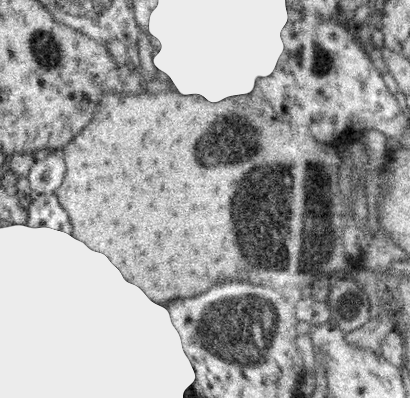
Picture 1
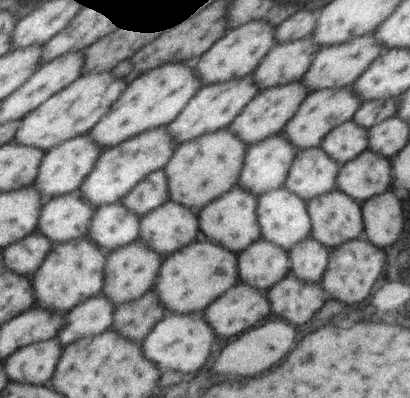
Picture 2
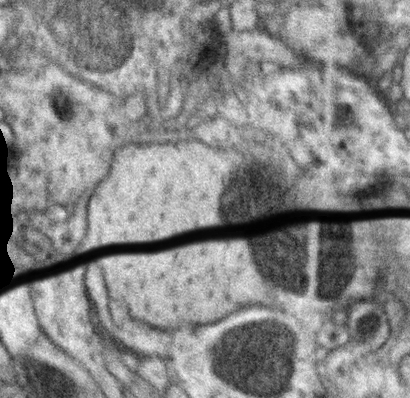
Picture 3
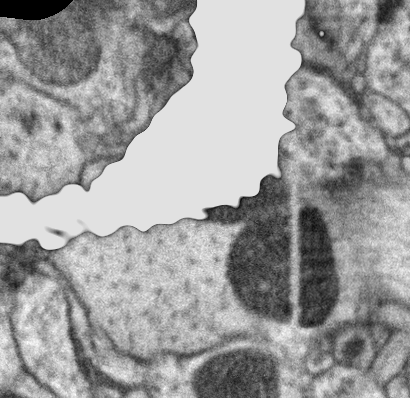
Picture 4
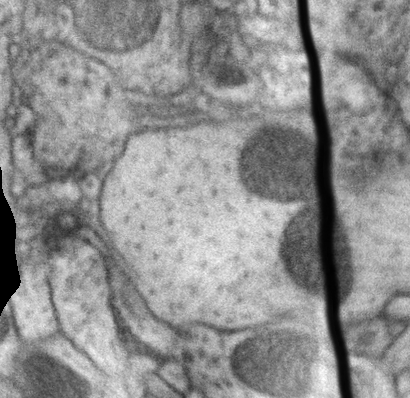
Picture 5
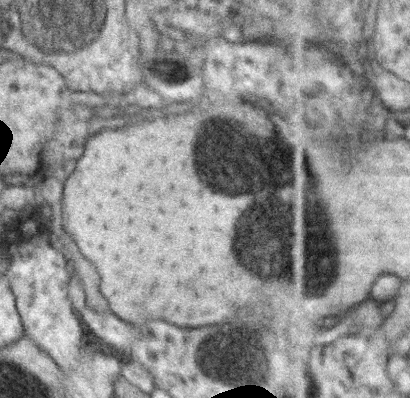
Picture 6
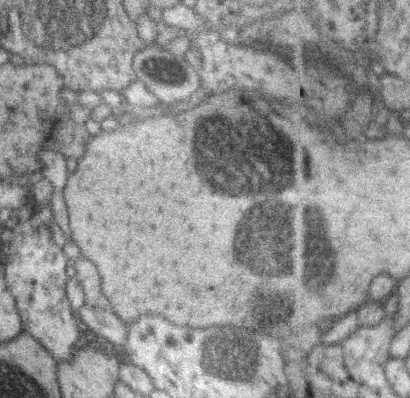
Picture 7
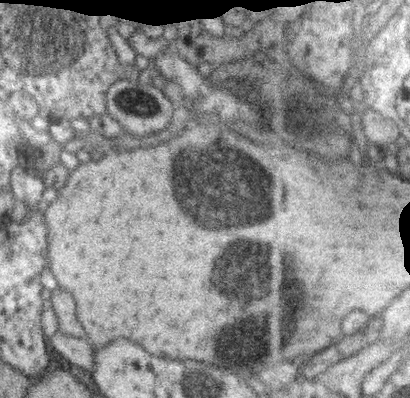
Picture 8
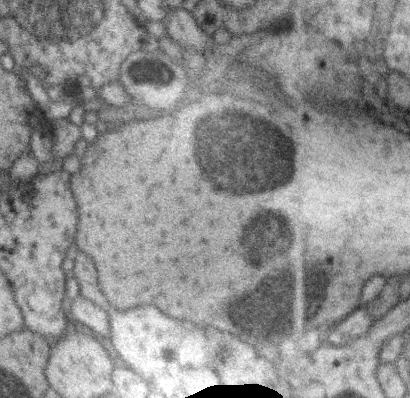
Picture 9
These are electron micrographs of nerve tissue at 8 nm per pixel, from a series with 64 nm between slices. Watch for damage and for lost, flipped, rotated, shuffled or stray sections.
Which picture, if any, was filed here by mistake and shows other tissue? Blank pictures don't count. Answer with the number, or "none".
2

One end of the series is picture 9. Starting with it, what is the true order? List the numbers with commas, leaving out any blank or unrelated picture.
9, 8, 7, 6, 5, 4, 3, 1

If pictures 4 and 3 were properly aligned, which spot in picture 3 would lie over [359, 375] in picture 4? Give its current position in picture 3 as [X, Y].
[372, 351]

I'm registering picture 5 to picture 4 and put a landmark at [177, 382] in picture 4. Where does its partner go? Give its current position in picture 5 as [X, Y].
[216, 357]

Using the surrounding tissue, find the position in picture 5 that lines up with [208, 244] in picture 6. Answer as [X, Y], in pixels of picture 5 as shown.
[256, 248]

